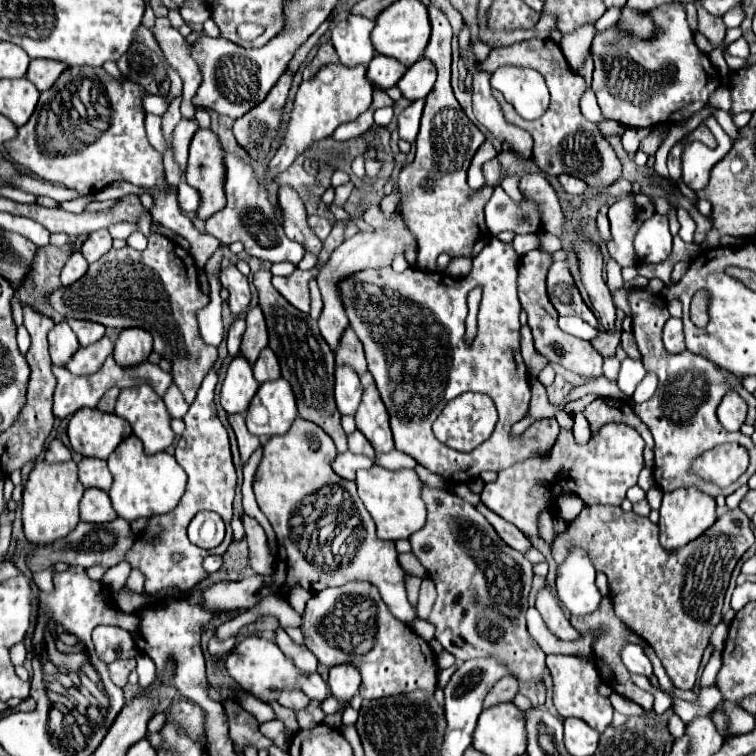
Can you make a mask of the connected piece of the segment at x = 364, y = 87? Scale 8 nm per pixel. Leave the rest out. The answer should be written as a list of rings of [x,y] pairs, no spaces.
[[[327,65],[317,71],[315,77],[303,81],[293,101],[293,109],[289,115],[287,131],[279,145],[279,151],[269,163],[269,175],[277,177],[283,173],[311,143],[331,137],[333,131],[341,123],[355,121],[363,111],[371,105],[373,87],[365,77],[365,67],[343,67],[343,65]]]

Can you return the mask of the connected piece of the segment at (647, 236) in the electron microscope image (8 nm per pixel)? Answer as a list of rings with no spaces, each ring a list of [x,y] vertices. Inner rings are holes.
[[[659,213],[641,223],[635,235],[635,253],[643,255],[643,263],[661,263],[671,253],[671,233],[669,221]],[[647,231],[647,233],[645,233]]]

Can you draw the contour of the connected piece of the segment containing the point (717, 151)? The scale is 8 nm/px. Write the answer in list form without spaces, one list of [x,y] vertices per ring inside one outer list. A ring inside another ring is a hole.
[[[707,117],[703,123],[715,135],[717,147],[709,149],[709,147],[705,147],[703,143],[697,143],[697,141],[685,143],[685,151],[683,151],[683,177],[681,179],[693,191],[701,191],[701,189],[707,187],[711,169],[715,167],[715,163],[719,163],[727,155],[727,151],[733,145],[733,139],[721,129],[721,125],[713,117]]]

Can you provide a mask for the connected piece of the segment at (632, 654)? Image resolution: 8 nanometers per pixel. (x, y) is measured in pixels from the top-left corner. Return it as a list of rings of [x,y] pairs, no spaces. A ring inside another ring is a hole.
[[[625,645],[619,655],[621,655],[625,667],[631,673],[639,673],[639,675],[645,675],[645,677],[653,675],[651,661],[649,661],[649,657],[643,653],[643,649],[639,645]]]

